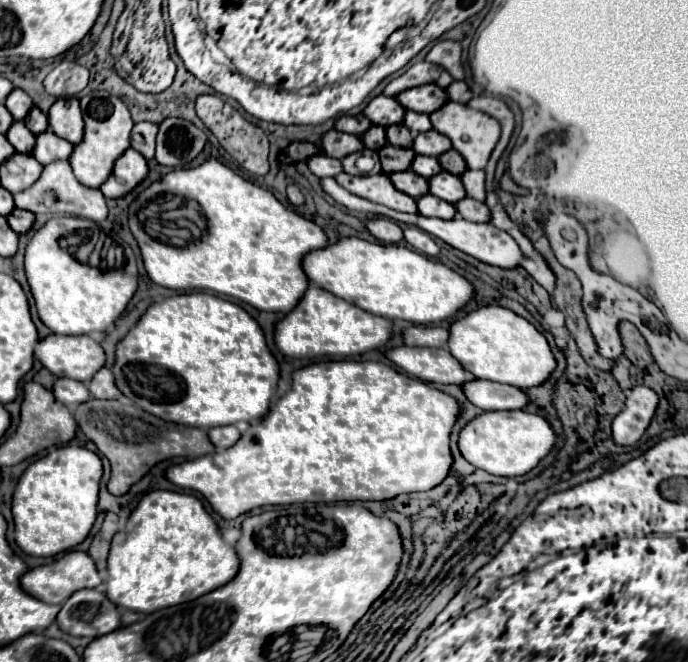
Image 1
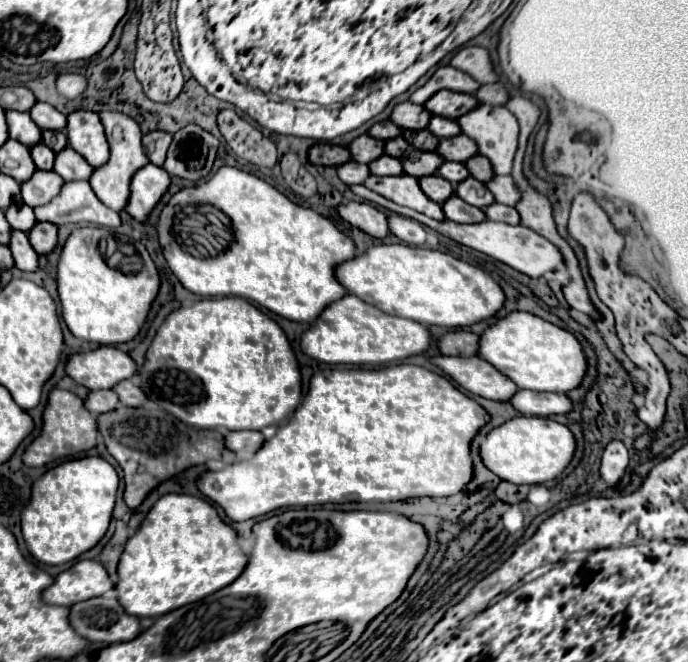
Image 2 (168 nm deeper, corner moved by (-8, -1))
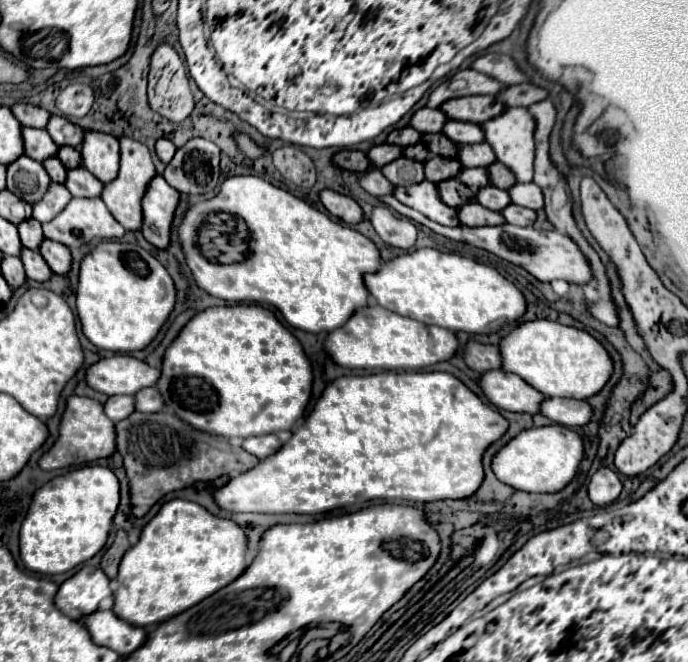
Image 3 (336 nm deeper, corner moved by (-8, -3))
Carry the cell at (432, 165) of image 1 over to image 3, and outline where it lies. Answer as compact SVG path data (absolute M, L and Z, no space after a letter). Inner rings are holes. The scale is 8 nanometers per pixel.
M464 169L462 175L458 175L458 179L474 191L490 185L490 175L486 169Z

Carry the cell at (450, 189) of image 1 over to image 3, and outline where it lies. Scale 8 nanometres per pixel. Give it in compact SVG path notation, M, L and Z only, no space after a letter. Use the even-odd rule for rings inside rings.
M488 185L486 189L480 189L476 193L476 201L480 205L484 205L486 209L492 209L492 211L502 211L512 203L508 191L502 191L502 189L494 187L494 185Z

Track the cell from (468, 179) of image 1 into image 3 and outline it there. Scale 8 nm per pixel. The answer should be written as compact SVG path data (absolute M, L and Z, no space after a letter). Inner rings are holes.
M516 183L514 189L508 191L512 197L512 203L518 203L522 207L530 209L544 209L544 195L542 189L536 183Z

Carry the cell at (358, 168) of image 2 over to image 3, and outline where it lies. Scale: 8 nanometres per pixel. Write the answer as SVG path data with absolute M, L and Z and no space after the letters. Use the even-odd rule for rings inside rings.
M370 169L370 173L364 173L360 179L362 189L366 189L370 195L392 195L394 193L394 185L380 173L380 169Z

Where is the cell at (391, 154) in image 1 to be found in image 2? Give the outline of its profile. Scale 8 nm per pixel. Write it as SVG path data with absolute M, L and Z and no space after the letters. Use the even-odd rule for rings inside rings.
M410 149L406 155L402 155L400 161L402 161L404 173L412 177L432 175L444 163L444 159L436 151L416 151L416 149Z

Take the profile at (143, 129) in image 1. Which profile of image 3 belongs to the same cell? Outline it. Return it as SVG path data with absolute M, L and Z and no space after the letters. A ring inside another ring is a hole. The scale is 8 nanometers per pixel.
M158 139L158 141L156 141L156 155L160 157L162 163L168 165L168 163L172 161L174 153L176 153L176 147L174 147L172 141L168 141L168 139Z

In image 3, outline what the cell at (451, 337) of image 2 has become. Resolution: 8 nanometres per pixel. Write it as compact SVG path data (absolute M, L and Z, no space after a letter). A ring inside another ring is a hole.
M468 343L464 361L470 369L478 373L486 373L490 369L502 367L502 357L498 345L480 345L480 343Z

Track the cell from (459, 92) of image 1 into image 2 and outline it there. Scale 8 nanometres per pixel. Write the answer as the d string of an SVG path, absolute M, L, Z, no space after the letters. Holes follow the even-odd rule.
M494 83L494 85L482 85L474 97L478 99L478 103L486 103L486 105L504 105L508 99L508 91L504 89L504 85Z

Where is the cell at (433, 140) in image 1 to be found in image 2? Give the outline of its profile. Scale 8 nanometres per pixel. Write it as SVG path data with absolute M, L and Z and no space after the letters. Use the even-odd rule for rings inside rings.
M456 135L456 137L448 137L448 139L440 139L438 149L436 149L446 161L460 161L464 163L466 159L470 159L472 155L476 155L476 143L466 137L466 135Z

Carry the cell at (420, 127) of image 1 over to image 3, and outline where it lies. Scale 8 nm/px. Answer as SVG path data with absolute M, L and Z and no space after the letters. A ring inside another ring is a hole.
M450 119L442 133L458 145L474 145L474 143L484 141L484 129L482 125L476 125L476 123L464 123L464 121Z

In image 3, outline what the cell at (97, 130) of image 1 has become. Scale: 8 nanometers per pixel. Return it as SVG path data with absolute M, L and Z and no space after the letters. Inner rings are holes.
M122 137L120 139L120 153L122 153L120 173L112 181L112 185L104 185L102 201L106 203L106 207L110 209L114 219L126 231L140 231L142 229L142 197L144 197L146 187L150 185L150 181L156 177L156 169L154 169L154 163L152 163L148 147L138 143L138 141L130 141L128 137Z

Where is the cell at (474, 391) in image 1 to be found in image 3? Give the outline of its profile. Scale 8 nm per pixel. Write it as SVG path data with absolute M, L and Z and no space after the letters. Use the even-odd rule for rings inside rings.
M546 399L540 413L546 415L550 421L566 427L582 427L592 419L590 403L578 399Z

